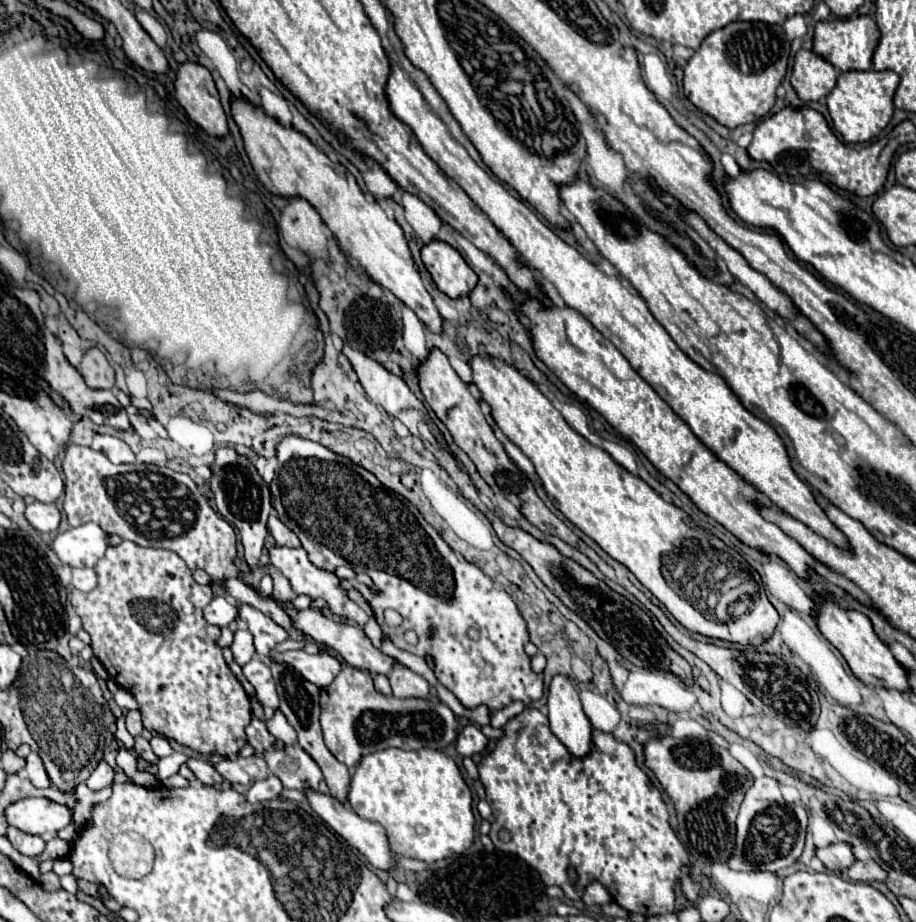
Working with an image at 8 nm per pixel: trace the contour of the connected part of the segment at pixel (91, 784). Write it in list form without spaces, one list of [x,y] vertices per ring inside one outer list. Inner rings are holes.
[[[101,761],[91,773],[91,777],[87,779],[87,787],[93,791],[101,791],[113,783],[113,777],[115,777],[115,771],[105,761]]]

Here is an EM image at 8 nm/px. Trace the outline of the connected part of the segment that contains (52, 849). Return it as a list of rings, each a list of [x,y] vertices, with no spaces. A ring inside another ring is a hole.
[[[51,839],[45,847],[45,851],[41,853],[41,859],[61,859],[61,857],[67,857],[71,851],[71,845],[63,839]]]

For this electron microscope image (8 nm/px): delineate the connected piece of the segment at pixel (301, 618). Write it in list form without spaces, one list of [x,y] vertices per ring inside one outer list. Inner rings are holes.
[[[289,603],[287,605],[281,605],[293,619],[295,619],[295,627],[299,631],[303,631],[305,635],[309,635],[313,641],[317,643],[325,643],[327,647],[335,649],[341,659],[345,663],[349,663],[351,667],[357,667],[357,669],[363,669],[363,671],[369,671],[371,675],[389,675],[389,671],[393,671],[393,663],[397,663],[395,657],[389,657],[385,655],[381,649],[377,649],[371,639],[365,635],[365,631],[357,625],[343,625],[343,623],[337,623],[329,617],[325,617],[323,613],[319,611],[313,611],[313,609],[305,609],[305,611],[295,611]]]

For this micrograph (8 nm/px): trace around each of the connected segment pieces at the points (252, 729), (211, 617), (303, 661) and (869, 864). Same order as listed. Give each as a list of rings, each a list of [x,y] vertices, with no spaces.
[[[253,717],[251,723],[247,725],[245,733],[247,733],[249,745],[255,747],[255,751],[257,751],[259,757],[261,757],[263,751],[273,751],[273,741],[275,741],[275,737],[267,731],[267,727],[265,727],[263,721],[259,721],[259,719]]]
[[[213,597],[211,603],[203,609],[203,617],[211,625],[227,627],[233,619],[237,619],[237,607],[225,597]]]
[[[277,651],[269,653],[269,659],[275,663],[285,663],[299,671],[309,683],[317,687],[327,687],[333,677],[341,671],[341,663],[331,655],[307,655],[305,651]]]
[[[857,861],[847,869],[847,877],[853,881],[863,881],[863,883],[873,883],[873,881],[885,881],[887,873],[873,861]]]

